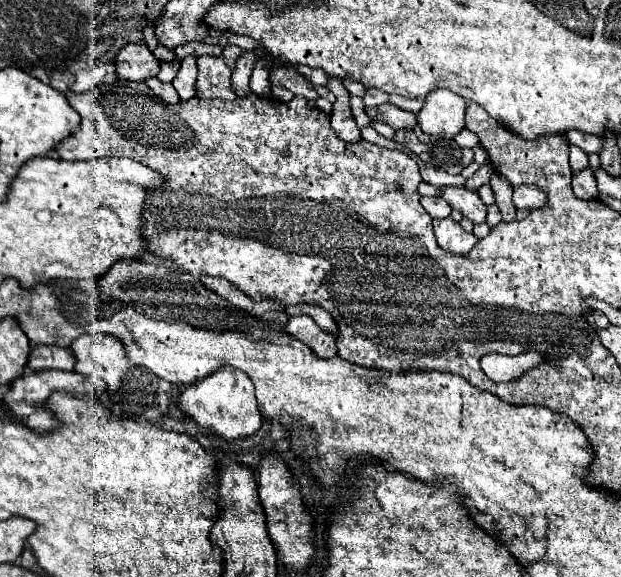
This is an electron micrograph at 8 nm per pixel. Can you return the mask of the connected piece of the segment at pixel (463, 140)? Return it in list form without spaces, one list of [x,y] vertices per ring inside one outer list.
[[[463,129],[463,131],[459,133],[459,137],[455,137],[455,143],[457,143],[459,147],[467,147],[467,149],[473,149],[473,147],[477,147],[477,145],[479,145],[477,135],[475,135],[475,133],[471,133],[469,129]]]

